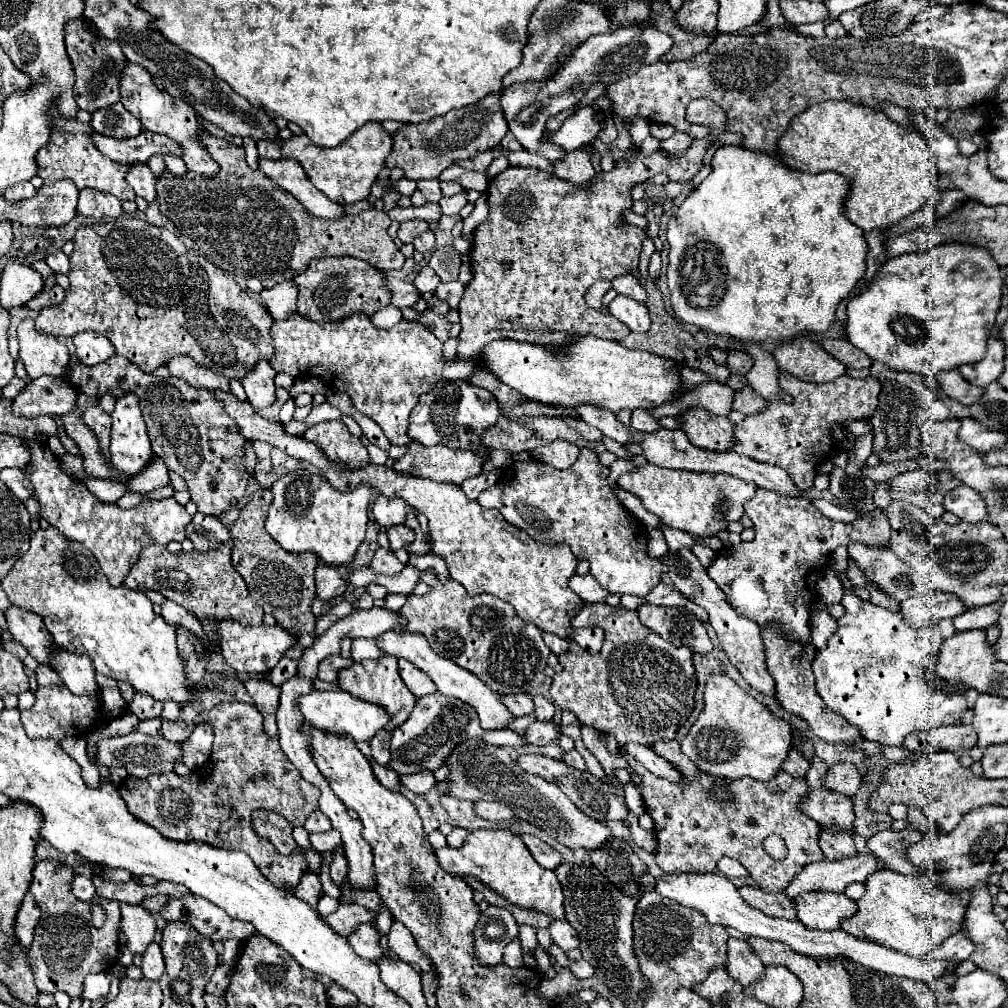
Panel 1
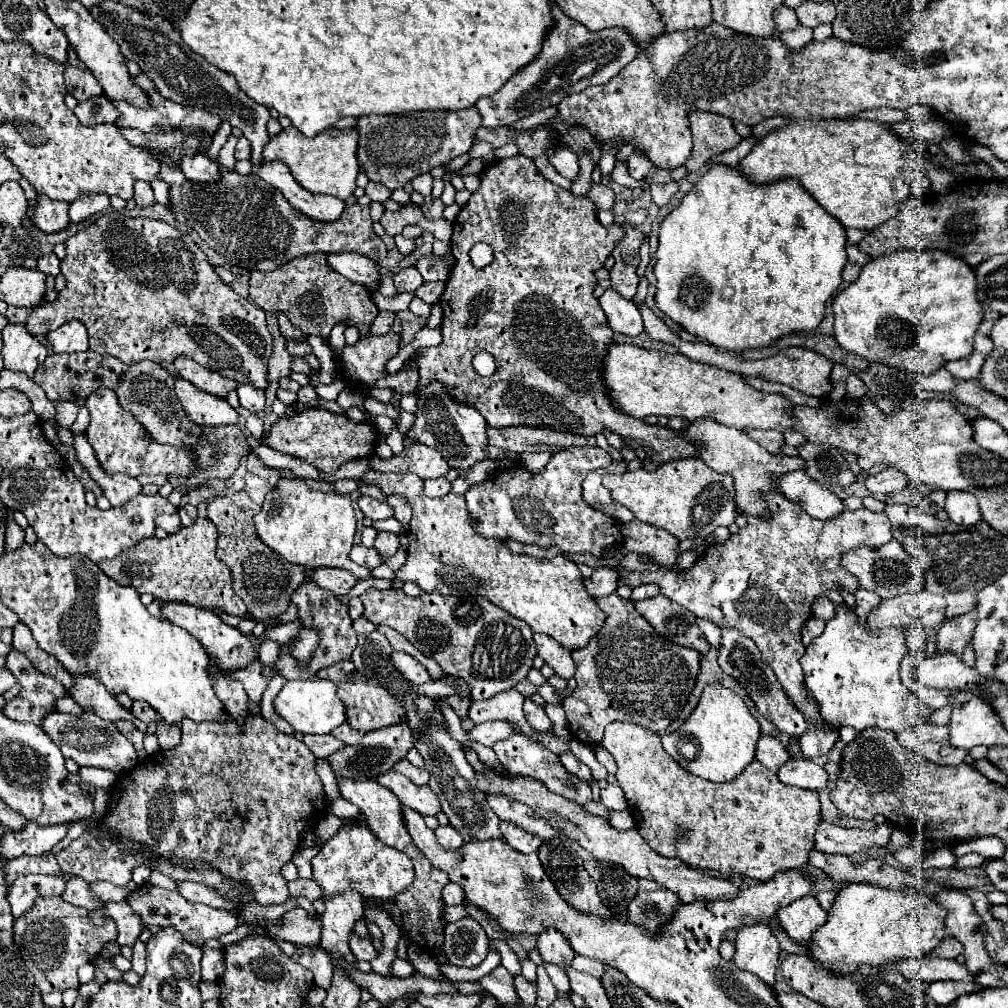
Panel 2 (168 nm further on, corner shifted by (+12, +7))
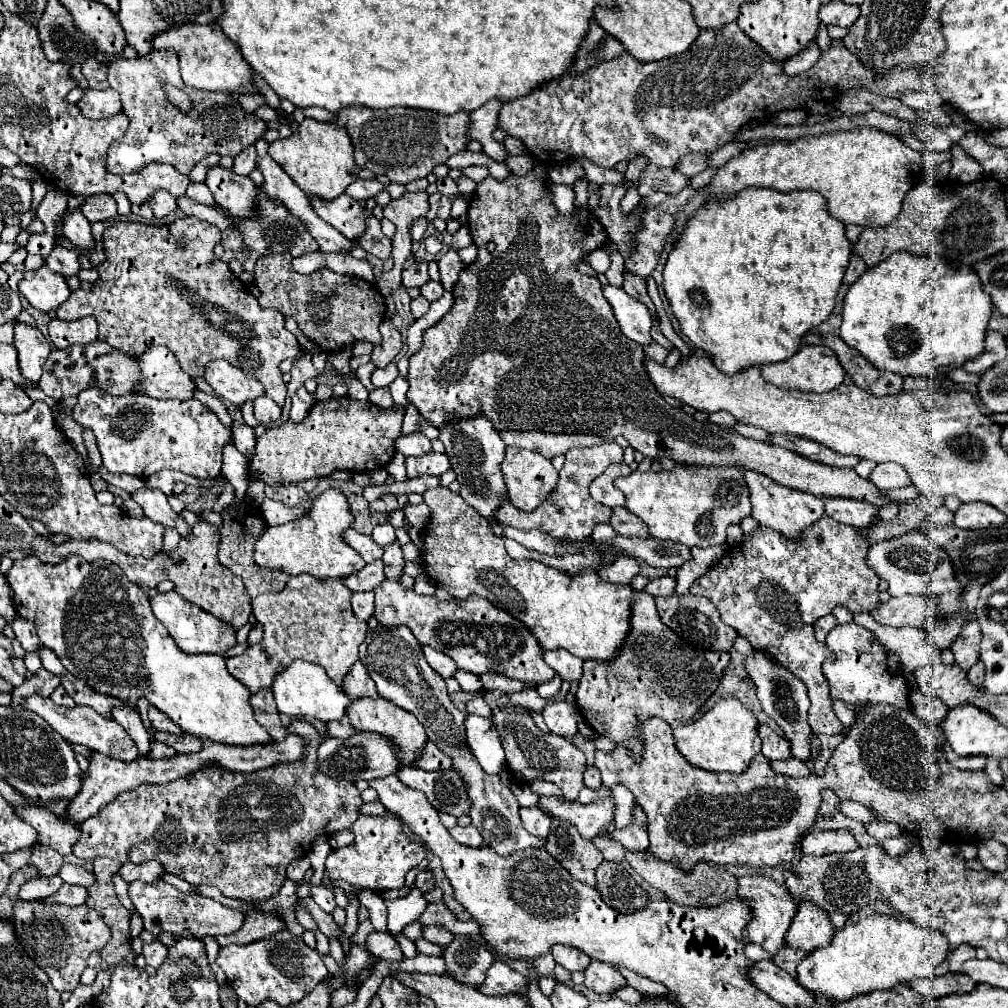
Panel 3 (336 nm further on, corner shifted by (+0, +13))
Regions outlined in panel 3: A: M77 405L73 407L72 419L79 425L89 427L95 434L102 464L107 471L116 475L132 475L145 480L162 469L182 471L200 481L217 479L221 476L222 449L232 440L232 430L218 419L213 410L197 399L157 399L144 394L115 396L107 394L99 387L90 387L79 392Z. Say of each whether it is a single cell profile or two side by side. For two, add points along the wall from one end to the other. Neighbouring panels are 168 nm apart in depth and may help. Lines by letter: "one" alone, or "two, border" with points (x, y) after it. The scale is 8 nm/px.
A: one

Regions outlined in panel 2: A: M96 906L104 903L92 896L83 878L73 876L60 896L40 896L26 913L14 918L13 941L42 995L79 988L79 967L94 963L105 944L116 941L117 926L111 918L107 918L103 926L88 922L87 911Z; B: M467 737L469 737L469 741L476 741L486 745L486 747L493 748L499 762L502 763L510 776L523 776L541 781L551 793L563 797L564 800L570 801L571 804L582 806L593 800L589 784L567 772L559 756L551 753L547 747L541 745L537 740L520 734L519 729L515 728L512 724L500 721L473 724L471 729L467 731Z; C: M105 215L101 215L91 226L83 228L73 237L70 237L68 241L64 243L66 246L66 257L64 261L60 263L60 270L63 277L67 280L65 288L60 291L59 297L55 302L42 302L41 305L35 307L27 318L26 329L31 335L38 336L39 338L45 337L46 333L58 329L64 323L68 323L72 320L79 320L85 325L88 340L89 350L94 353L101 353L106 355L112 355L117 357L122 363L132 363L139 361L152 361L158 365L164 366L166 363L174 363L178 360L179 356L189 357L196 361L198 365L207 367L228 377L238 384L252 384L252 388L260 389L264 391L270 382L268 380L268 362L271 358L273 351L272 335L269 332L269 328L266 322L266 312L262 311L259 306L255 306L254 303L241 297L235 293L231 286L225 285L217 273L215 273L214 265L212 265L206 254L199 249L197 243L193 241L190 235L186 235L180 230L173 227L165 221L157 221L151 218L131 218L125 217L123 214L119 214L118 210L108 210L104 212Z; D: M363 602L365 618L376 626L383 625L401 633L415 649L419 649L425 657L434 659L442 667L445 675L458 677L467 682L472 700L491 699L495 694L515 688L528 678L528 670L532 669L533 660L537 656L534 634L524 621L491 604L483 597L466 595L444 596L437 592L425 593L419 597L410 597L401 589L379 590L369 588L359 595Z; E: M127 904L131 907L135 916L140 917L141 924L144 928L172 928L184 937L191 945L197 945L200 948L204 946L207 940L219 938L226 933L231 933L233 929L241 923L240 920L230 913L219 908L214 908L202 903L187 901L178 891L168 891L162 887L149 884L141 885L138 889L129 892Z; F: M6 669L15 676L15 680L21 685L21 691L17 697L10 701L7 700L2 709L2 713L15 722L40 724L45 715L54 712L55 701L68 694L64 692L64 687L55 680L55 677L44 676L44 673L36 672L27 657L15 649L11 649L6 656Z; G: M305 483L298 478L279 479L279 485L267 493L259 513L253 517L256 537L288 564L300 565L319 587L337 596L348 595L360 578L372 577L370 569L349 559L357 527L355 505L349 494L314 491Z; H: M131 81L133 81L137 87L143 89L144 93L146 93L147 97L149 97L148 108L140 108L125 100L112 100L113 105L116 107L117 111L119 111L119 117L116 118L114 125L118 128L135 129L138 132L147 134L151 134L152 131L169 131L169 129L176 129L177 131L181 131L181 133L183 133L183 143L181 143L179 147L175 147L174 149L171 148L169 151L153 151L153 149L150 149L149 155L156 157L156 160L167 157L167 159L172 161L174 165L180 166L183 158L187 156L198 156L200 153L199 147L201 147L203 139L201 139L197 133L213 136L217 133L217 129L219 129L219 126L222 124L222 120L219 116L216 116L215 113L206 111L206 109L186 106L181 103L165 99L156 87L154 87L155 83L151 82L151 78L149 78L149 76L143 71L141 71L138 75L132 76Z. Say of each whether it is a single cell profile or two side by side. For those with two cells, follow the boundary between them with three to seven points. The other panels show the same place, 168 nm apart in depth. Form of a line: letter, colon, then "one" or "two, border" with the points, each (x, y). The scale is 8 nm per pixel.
A: two, border (59, 896), (68, 903), (87, 910)
B: two, border (519, 734), (512, 733), (507, 737), (502, 737), (492, 747)
C: one
D: one
E: one
F: one
G: two, border (308, 573), (319, 567), (338, 567), (350, 570), (360, 577)
H: one

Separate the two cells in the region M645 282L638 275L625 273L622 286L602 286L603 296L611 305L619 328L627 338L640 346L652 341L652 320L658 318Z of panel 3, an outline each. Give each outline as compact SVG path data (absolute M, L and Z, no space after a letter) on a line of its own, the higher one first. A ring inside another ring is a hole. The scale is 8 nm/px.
M625 273L622 288L631 297L639 300L640 303L644 303L644 306L648 308L648 312L651 315L652 320L656 320L658 316L655 305L653 304L653 301L651 301L652 299L649 298L650 296L645 282L646 281L639 278L638 275Z
M607 284L602 290L623 334L640 346L650 343L652 318L644 303L631 297L622 286Z

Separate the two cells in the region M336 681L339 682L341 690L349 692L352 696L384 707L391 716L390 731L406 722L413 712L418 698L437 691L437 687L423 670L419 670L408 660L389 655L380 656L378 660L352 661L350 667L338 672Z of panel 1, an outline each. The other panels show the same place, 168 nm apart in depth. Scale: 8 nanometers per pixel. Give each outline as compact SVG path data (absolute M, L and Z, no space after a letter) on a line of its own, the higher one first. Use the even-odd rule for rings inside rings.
M380 656L378 660L352 661L352 665L338 672L339 688L349 692L356 698L366 700L384 707L391 716L390 731L405 723L413 712L418 698L407 689L398 671L398 658L394 656Z
M398 659L398 671L403 683L416 698L421 698L437 691L437 687L433 684L431 678L423 670L419 670L411 662L408 662L408 660Z

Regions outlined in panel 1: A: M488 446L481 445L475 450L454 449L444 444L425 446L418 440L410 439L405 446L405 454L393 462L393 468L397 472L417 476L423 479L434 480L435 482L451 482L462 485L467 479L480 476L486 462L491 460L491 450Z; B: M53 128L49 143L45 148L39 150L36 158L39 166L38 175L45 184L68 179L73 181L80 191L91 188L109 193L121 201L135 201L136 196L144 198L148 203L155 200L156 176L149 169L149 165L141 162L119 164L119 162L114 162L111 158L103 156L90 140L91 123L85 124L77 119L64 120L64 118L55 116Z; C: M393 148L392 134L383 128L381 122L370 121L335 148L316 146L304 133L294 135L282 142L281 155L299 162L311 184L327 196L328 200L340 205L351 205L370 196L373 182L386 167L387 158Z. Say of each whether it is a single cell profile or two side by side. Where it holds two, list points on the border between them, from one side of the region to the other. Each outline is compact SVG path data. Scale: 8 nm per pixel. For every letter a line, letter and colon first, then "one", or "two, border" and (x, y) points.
A: one
B: two, border (130, 164), (124, 179), (136, 195)
C: one

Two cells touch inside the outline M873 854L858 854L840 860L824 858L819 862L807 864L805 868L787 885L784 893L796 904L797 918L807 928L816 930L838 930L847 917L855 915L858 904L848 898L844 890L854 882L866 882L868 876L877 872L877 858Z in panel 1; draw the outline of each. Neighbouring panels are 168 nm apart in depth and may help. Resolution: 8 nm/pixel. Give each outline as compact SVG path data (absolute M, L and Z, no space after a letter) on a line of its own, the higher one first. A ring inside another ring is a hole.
M858 854L840 860L824 858L807 864L787 885L784 893L789 899L811 891L844 892L849 884L866 882L868 876L877 872L877 858L873 854Z
M811 891L796 896L797 918L807 928L838 930L847 917L855 915L858 904L844 892Z

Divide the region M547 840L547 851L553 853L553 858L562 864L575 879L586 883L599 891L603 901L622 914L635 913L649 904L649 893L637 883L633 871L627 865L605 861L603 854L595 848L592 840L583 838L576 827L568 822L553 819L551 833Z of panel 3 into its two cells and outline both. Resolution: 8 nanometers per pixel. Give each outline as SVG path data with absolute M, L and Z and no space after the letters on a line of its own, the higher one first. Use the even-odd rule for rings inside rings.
M553 819L551 823L551 833L547 840L547 851L553 853L553 858L562 864L575 879L581 883L586 883L593 888L597 888L596 870L597 866L604 861L603 854L595 848L592 840L583 838L576 827L568 822Z
M604 860L597 866L596 878L596 890L603 901L618 913L635 913L649 904L649 893L637 883L627 865Z

